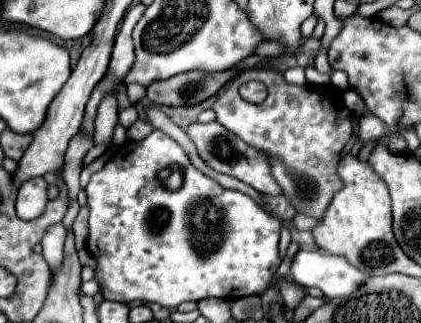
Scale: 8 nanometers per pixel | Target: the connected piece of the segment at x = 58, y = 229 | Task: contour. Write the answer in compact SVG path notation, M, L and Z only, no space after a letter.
M62 223L50 226L48 233L42 239L44 247L44 259L50 265L50 269L56 269L62 265L64 259L64 243L66 239L66 229Z

